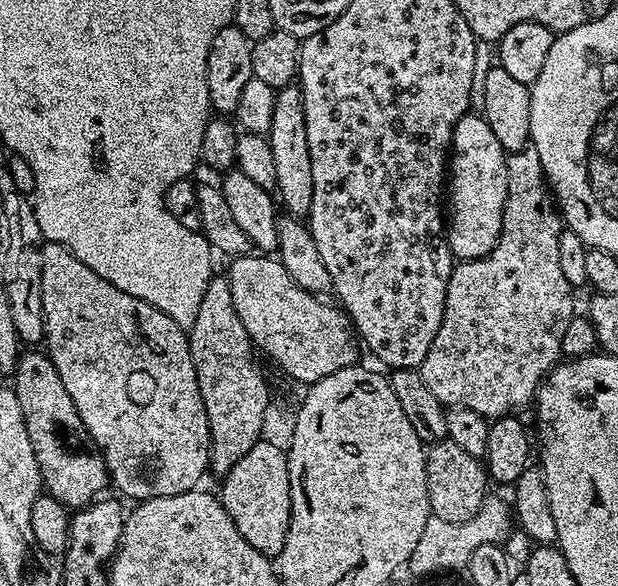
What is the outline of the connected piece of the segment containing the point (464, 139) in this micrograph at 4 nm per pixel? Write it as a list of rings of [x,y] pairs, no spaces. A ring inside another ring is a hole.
[[[467,114],[460,118],[454,127],[452,159],[448,164],[448,227],[445,229],[446,240],[455,261],[479,260],[498,245],[504,202],[508,194],[508,170],[506,157],[508,153],[496,142],[492,126],[480,114]]]

